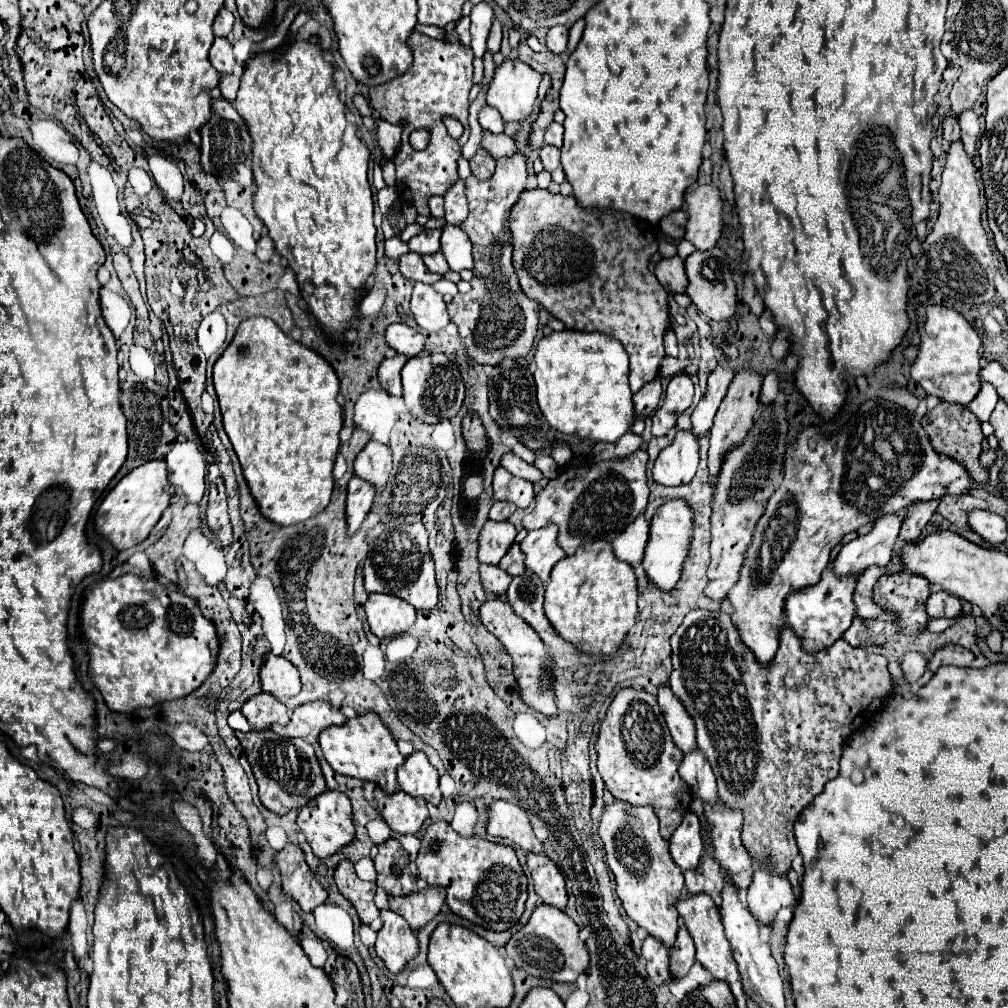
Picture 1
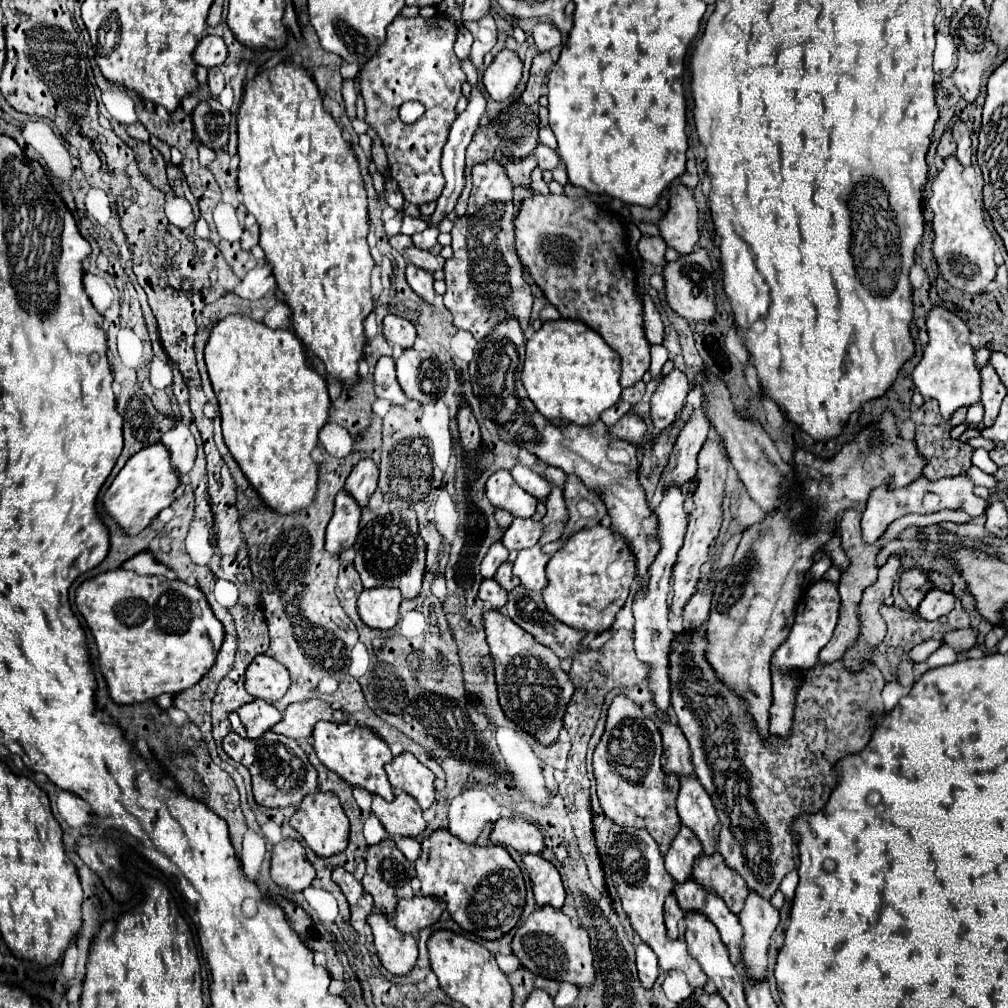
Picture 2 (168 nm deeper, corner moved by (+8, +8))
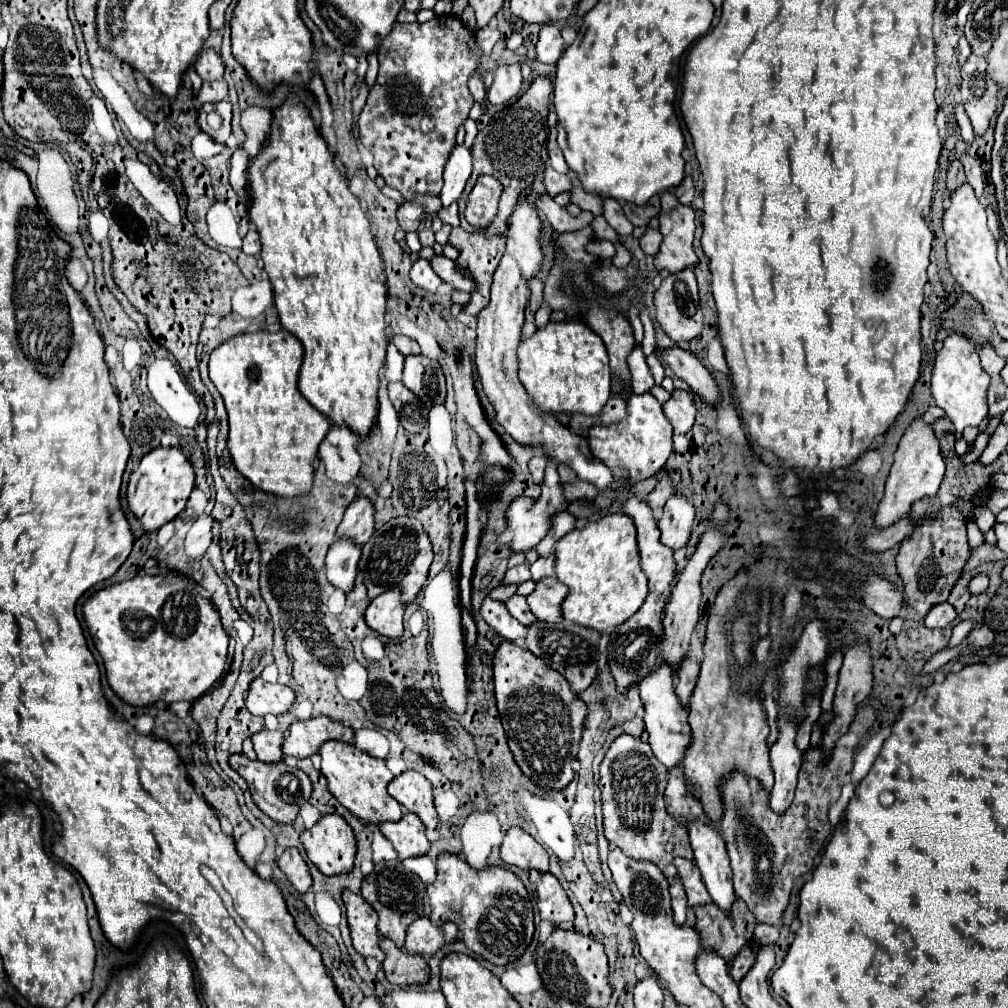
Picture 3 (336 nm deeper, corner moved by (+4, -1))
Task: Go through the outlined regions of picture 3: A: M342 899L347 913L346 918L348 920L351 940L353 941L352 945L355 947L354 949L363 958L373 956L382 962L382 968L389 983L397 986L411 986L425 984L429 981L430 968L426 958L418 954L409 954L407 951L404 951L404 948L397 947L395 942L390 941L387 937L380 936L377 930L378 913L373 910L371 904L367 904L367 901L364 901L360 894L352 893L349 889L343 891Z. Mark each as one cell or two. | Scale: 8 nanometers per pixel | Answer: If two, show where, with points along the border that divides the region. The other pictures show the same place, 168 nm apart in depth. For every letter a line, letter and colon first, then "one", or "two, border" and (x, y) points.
A: two, border (380, 936), (378, 945), (384, 954), (383, 961)

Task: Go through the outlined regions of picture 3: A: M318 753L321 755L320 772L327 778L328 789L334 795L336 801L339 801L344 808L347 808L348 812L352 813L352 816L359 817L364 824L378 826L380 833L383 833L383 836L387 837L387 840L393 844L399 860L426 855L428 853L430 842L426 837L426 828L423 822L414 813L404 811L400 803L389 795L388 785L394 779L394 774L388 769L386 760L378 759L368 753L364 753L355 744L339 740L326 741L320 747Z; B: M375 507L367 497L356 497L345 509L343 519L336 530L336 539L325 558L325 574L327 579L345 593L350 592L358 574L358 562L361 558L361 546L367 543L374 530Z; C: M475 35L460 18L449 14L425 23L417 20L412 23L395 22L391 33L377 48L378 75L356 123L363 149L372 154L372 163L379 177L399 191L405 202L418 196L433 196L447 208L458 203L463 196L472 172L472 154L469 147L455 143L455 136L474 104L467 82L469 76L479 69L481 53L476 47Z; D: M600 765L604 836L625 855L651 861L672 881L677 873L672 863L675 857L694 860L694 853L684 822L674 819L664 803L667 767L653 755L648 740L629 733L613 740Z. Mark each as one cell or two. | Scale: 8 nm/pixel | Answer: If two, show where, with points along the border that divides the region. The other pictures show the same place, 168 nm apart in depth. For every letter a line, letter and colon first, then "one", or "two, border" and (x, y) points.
A: two, border (405, 811), (397, 820), (383, 821), (377, 825)
B: two, border (336, 537), (345, 536), (360, 546)
C: two, border (456, 144), (451, 149), (444, 164), (442, 170), (443, 182), (438, 196)
D: one

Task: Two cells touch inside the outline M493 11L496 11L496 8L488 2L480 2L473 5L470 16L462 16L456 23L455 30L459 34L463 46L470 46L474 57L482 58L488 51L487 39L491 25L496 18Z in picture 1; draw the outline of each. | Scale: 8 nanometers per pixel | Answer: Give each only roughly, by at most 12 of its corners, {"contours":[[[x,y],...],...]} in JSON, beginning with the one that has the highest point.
{"contours":[[[488,2],[473,5],[470,47],[482,58],[496,14]],[[462,16],[455,30],[463,46],[470,46],[469,16]]]}

